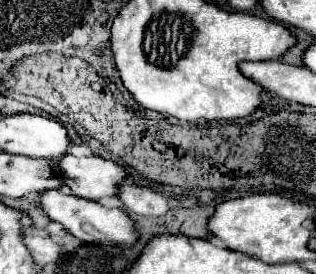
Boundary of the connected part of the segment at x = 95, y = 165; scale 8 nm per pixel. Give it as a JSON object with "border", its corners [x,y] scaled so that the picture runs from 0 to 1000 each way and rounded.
{"border":[[[199,562],[180,584],[193,672],[206,693],[250,723],[313,730],[370,708],[370,664],[396,650],[396,620],[351,584],[313,569],[231,569]]]}

